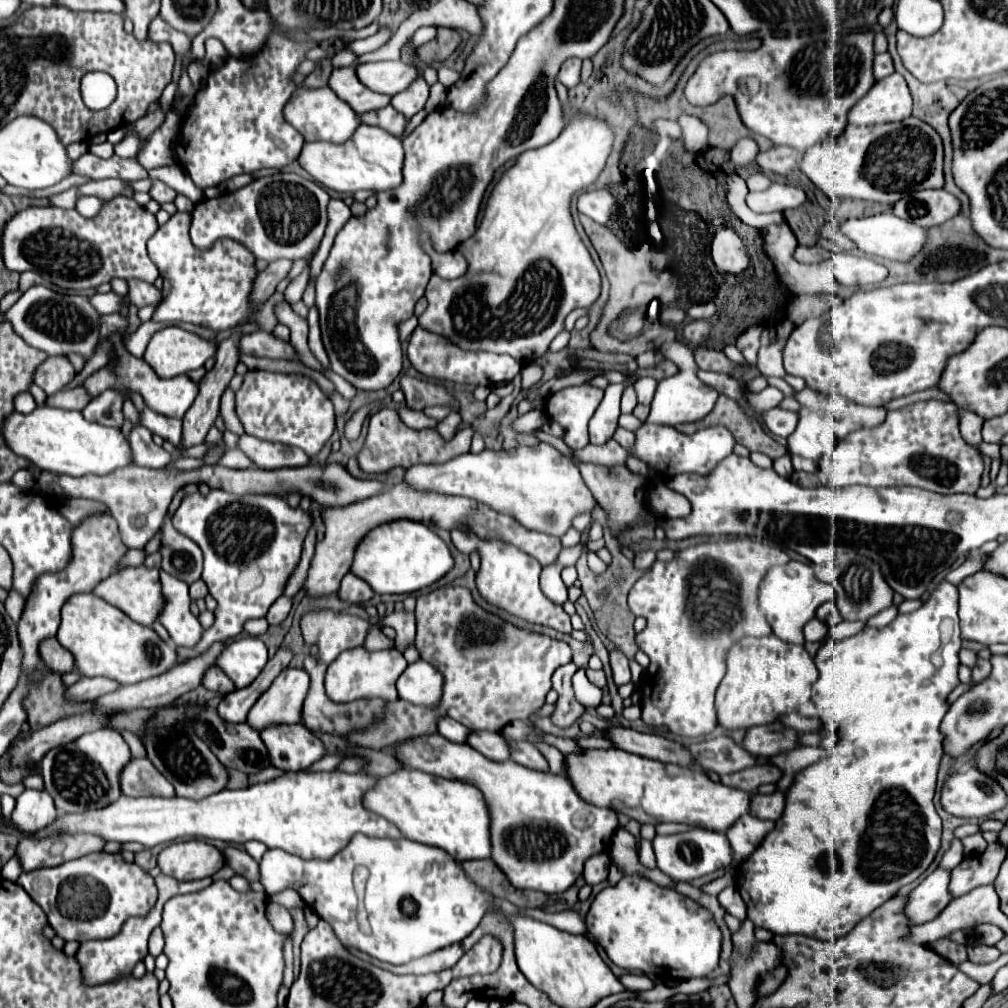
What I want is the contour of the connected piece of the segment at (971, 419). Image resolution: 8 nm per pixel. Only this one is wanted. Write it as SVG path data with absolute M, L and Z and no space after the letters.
M959 409L959 429L961 429L961 437L971 443L977 445L981 443L981 427L983 427L983 417L977 417L977 413L971 413L967 409Z

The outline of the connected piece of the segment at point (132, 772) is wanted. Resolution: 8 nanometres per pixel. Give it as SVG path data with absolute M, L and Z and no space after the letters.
M131 759L121 773L121 789L129 797L175 797L173 785L147 759Z

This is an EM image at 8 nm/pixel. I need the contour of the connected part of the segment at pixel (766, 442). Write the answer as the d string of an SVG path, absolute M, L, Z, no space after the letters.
M721 395L715 409L701 421L697 423L687 423L687 425L677 425L679 431L683 433L695 433L697 429L703 429L705 425L725 425L737 443L745 445L749 451L759 451L765 453L771 459L779 459L787 453L787 449L777 443L769 433L763 431L761 423L757 419L751 419L743 407L739 407L737 401L731 401L729 397Z

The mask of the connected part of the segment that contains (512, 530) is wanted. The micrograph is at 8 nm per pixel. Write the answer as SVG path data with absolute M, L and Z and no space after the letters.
M399 483L377 497L359 501L359 503L353 503L347 507L321 509L321 517L325 523L325 537L323 537L323 541L317 541L317 545L315 545L315 555L313 555L313 561L309 567L309 577L303 587L305 597L313 597L313 599L327 597L327 595L335 593L339 589L343 575L349 571L349 567L353 563L353 553L355 553L357 543L373 527L377 527L385 521L393 521L393 519L411 519L411 521L419 521L429 527L441 527L447 531L459 527L461 519L465 519L471 523L475 535L479 535L481 539L505 541L505 543L521 549L523 553L529 553L541 565L553 563L561 551L559 537L529 531L529 529L521 527L513 517L501 515L501 513L489 509L487 505L481 505L467 497L453 497L453 495L441 495L441 493L417 493L417 489L409 489L409 485L405 485L405 483Z

